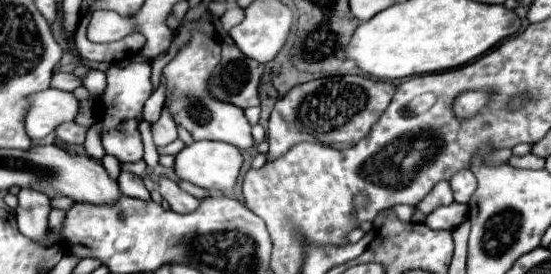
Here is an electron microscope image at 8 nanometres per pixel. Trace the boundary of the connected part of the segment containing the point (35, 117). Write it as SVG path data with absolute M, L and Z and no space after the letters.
M52 88L28 96L28 104L26 132L32 140L46 138L52 134L56 124L74 120L78 112L78 100L72 96L72 92Z

